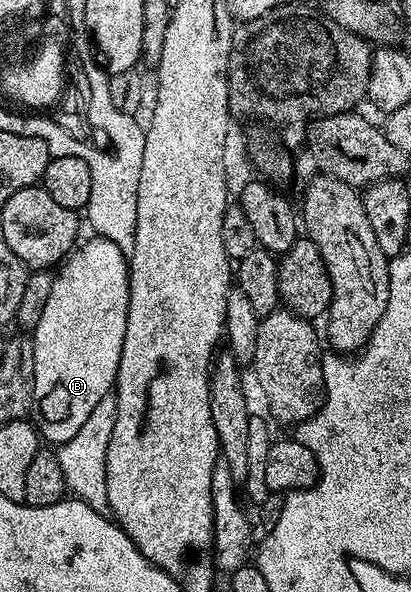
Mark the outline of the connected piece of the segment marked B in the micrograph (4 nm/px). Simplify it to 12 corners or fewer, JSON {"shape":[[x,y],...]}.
{"shape":[[92,236],[31,335],[45,443],[78,436],[116,384],[128,259]]}

